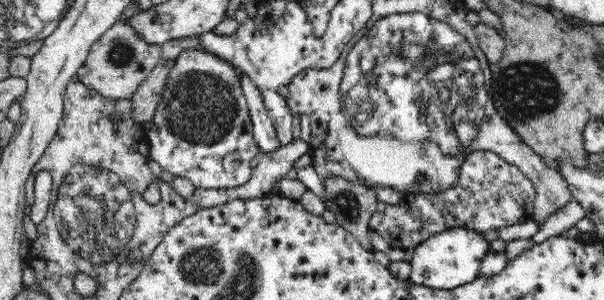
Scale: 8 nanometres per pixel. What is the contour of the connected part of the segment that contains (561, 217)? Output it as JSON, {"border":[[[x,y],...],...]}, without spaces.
{"border":[[[572,199],[567,206],[561,208],[557,214],[553,214],[549,220],[545,221],[536,234],[530,239],[534,244],[543,243],[552,237],[560,237],[571,226],[576,226],[577,222],[586,218],[585,210],[579,205],[577,200]]]}

